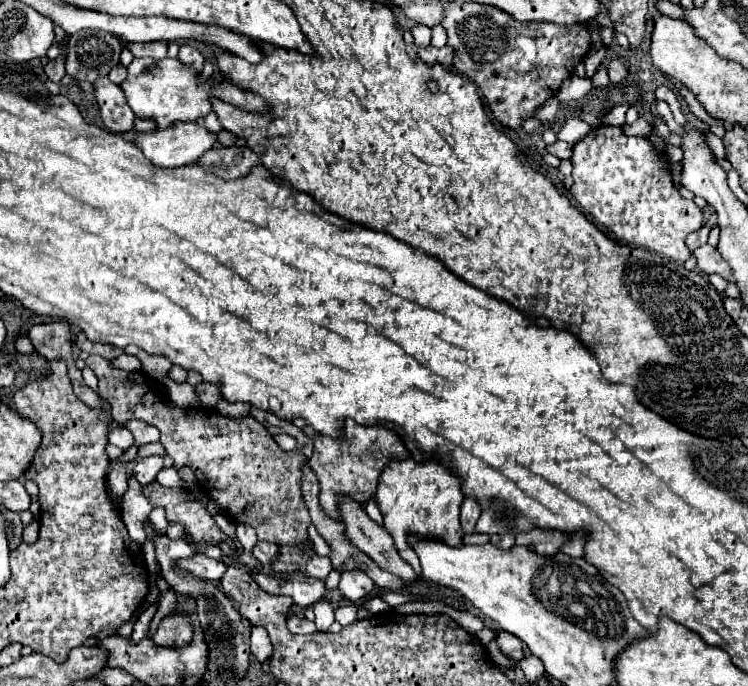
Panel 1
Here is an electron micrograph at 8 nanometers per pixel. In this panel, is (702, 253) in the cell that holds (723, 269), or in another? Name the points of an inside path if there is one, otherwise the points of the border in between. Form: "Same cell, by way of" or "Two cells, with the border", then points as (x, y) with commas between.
Same cell, by way of (712, 264)

